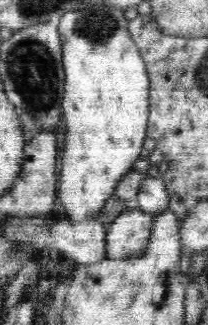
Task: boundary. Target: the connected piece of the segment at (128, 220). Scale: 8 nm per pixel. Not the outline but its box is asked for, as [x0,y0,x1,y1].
[105,203,154,259]

